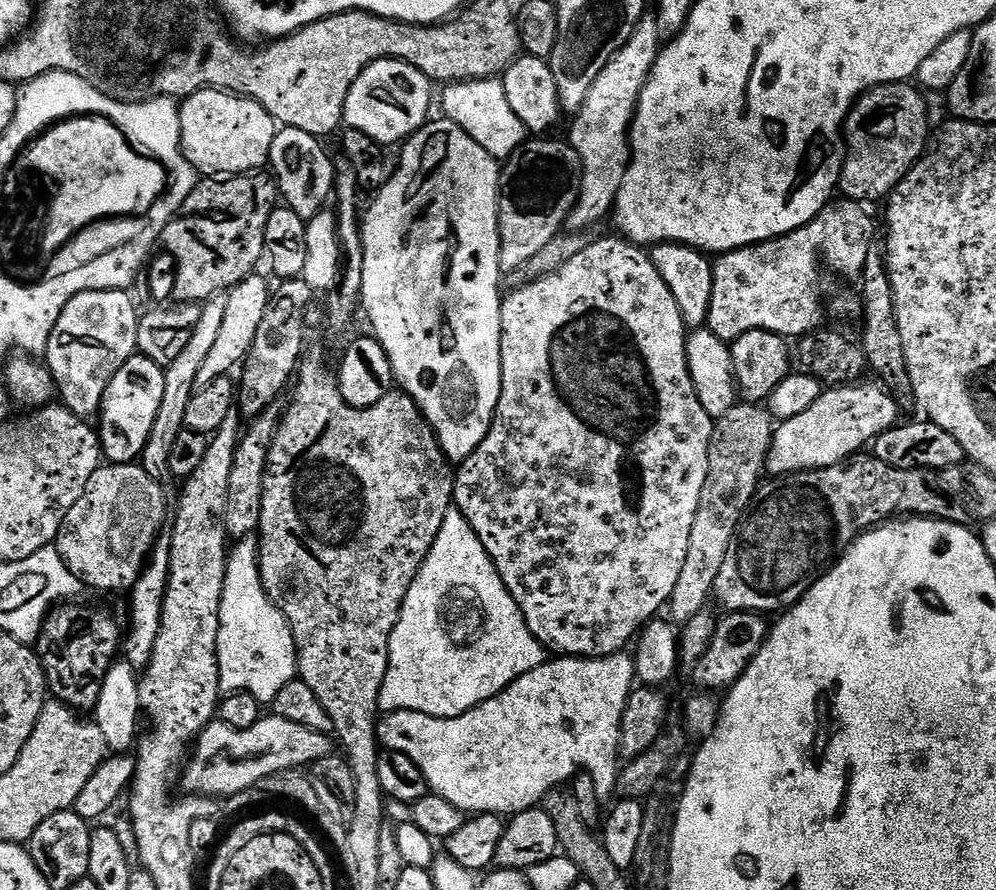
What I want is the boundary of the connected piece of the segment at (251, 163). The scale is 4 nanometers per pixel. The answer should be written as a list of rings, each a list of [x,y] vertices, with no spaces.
[[[204,88],[179,105],[180,151],[197,173],[208,178],[256,174],[269,163],[271,143],[278,131],[276,120],[266,109],[246,96]]]

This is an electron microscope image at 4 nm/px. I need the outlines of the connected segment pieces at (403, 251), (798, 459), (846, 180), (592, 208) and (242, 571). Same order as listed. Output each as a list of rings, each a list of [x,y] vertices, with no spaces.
[[[447,118],[433,119],[419,128],[414,135],[408,137],[403,145],[404,153],[400,156],[400,169],[393,171],[384,187],[375,193],[376,201],[367,205],[362,216],[362,242],[364,243],[364,269],[362,270],[362,294],[360,303],[363,315],[368,315],[372,323],[371,331],[374,339],[386,350],[390,358],[392,374],[397,385],[400,384],[405,393],[411,396],[413,402],[420,408],[420,413],[428,420],[428,425],[436,432],[440,448],[449,461],[459,462],[470,458],[482,446],[486,434],[490,430],[492,420],[496,417],[498,398],[502,390],[502,318],[500,305],[502,303],[502,287],[500,270],[500,173],[501,165],[466,130],[462,130],[453,120]]]
[[[880,382],[864,383],[829,387],[821,391],[810,410],[802,410],[802,414],[783,421],[772,433],[767,471],[783,478],[793,472],[809,472],[841,464],[867,449],[887,428],[895,428],[901,416],[892,392]]]
[[[908,82],[881,84],[879,88],[865,92],[852,105],[848,119],[844,121],[846,151],[838,185],[847,199],[883,201],[891,196],[904,175],[925,155],[930,144],[928,104],[924,101],[925,93],[912,86]]]
[[[646,14],[638,22],[634,34],[630,34],[630,42],[626,42],[626,46],[614,54],[606,70],[598,74],[594,86],[590,86],[590,94],[586,94],[586,102],[575,113],[570,143],[582,162],[582,186],[578,202],[568,215],[566,228],[569,233],[587,233],[599,220],[607,216],[609,219],[616,207],[618,190],[622,190],[626,170],[632,163],[632,119],[636,116],[644,83],[648,81],[661,47],[656,17]]]
[[[255,539],[239,541],[228,553],[228,573],[224,575],[224,593],[220,607],[220,629],[216,657],[220,667],[220,691],[224,694],[246,692],[261,706],[271,705],[272,699],[286,686],[286,682],[297,679],[296,643],[284,617],[272,604],[268,591],[260,581],[260,557]]]

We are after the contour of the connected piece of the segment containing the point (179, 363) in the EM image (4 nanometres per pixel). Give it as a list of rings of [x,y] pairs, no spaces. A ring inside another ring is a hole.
[[[224,294],[203,301],[199,309],[200,317],[190,334],[190,342],[186,342],[186,350],[182,350],[182,354],[178,354],[178,358],[174,358],[174,362],[164,368],[166,390],[162,390],[162,406],[158,406],[158,418],[154,418],[154,430],[150,430],[150,438],[146,442],[142,457],[144,471],[149,472],[155,480],[167,482],[173,479],[170,470],[170,453],[178,434],[185,431],[186,406],[190,406],[190,398],[196,393],[198,370],[202,370],[206,358],[210,358],[210,349],[218,339],[218,329],[222,327],[222,317],[226,315],[227,301],[227,295]]]

